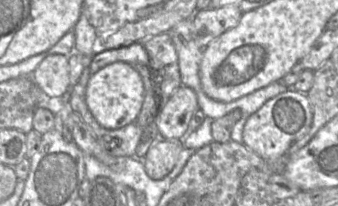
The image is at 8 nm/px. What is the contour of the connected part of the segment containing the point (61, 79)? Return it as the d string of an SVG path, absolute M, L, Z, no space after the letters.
M47 56L33 72L32 80L49 97L62 97L71 89L68 56Z

